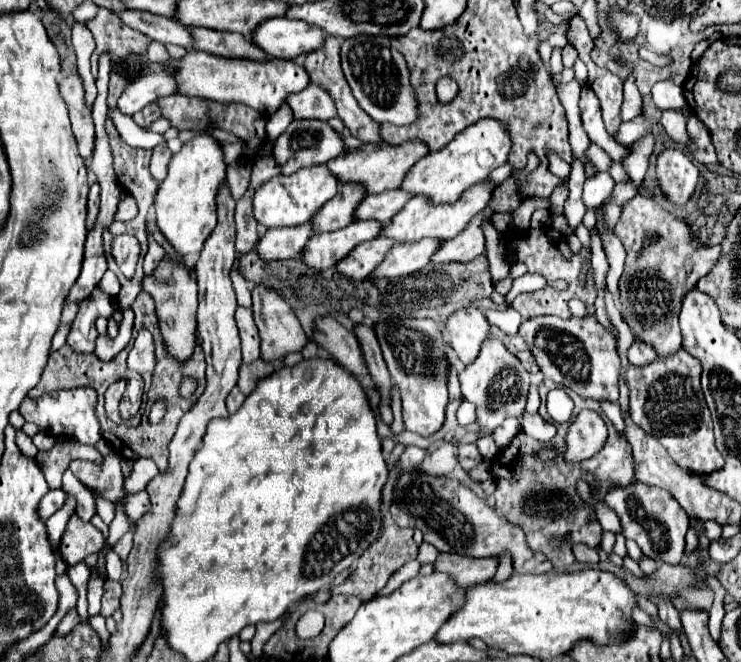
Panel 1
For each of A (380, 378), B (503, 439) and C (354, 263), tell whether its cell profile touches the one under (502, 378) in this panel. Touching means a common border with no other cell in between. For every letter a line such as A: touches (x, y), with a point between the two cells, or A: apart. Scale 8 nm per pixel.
A: apart
B: touches (504, 420)
C: apart

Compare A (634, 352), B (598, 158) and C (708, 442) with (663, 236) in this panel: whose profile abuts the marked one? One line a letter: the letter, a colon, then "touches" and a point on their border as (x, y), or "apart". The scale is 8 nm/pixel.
A: touches (649, 343)
B: apart
C: touches (670, 354)

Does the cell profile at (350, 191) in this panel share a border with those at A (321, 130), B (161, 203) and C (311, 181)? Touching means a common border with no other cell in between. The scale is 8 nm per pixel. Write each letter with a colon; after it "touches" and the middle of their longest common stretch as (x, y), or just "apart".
A: apart
B: apart
C: touches (325, 202)

